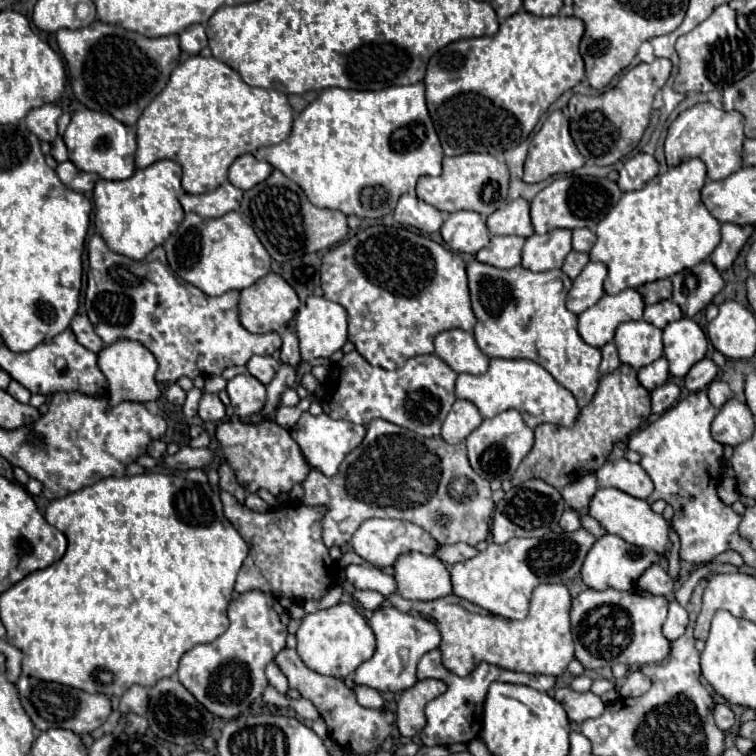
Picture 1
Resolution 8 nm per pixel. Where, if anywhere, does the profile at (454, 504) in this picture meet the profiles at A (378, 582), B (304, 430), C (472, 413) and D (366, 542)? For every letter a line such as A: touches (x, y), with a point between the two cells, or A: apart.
A: apart
B: touches (342, 460)
C: touches (450, 442)
D: touches (396, 518)

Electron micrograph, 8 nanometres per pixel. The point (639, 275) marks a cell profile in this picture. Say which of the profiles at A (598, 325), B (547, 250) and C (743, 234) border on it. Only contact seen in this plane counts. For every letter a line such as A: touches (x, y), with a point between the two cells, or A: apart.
A: touches (620, 290)
B: apart
C: touches (719, 242)

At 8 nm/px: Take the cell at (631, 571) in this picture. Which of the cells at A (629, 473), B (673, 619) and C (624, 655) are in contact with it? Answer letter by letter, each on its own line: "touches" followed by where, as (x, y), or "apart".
A: apart
B: apart
C: touches (608, 588)

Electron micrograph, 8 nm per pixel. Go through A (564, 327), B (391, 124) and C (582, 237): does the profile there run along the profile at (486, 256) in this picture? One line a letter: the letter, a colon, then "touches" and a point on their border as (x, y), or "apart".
A: touches (497, 266)
B: apart
C: apart

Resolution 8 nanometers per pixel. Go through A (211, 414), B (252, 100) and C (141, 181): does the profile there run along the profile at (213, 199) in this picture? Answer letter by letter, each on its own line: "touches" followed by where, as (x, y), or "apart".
A: apart
B: touches (206, 192)
C: touches (181, 203)

